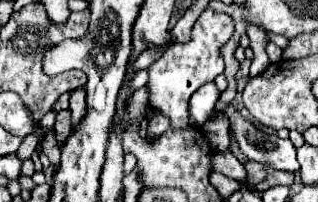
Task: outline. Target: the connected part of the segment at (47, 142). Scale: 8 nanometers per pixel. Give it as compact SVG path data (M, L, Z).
M54 130L46 134L46 138L40 142L40 146L42 146L42 154L48 156L50 164L58 166L60 164L60 146L56 142L56 132Z

